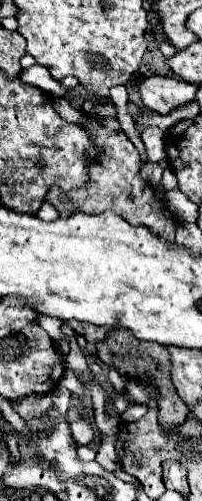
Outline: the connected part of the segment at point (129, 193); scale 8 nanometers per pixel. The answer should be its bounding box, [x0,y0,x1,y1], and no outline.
[44,113,176,243]

